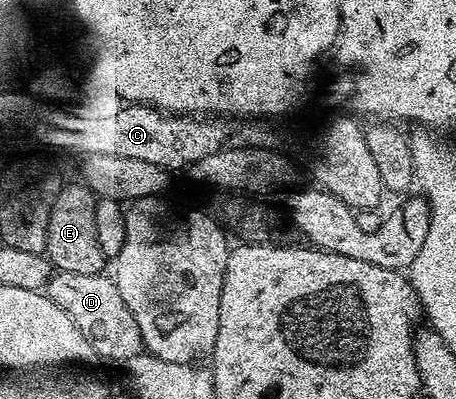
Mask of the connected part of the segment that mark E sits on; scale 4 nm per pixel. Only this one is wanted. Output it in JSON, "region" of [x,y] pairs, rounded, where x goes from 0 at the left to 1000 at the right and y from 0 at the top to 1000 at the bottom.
{"region":[[[182,456],[145,459],[112,516],[112,536],[103,546],[103,617],[96,639],[105,642],[110,662],[129,682],[156,687],[224,687],[232,679],[235,644],[217,627],[217,594],[208,589],[208,516],[215,494]]]}

